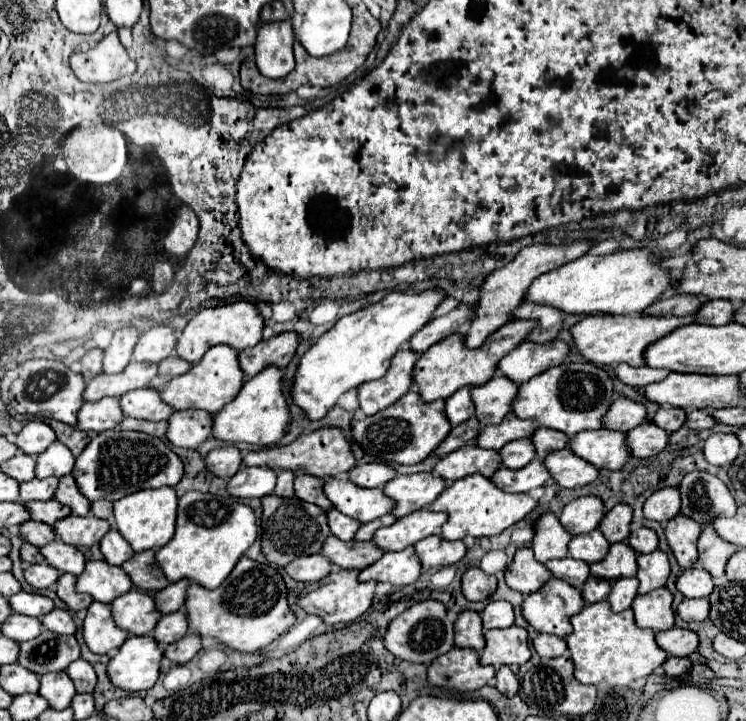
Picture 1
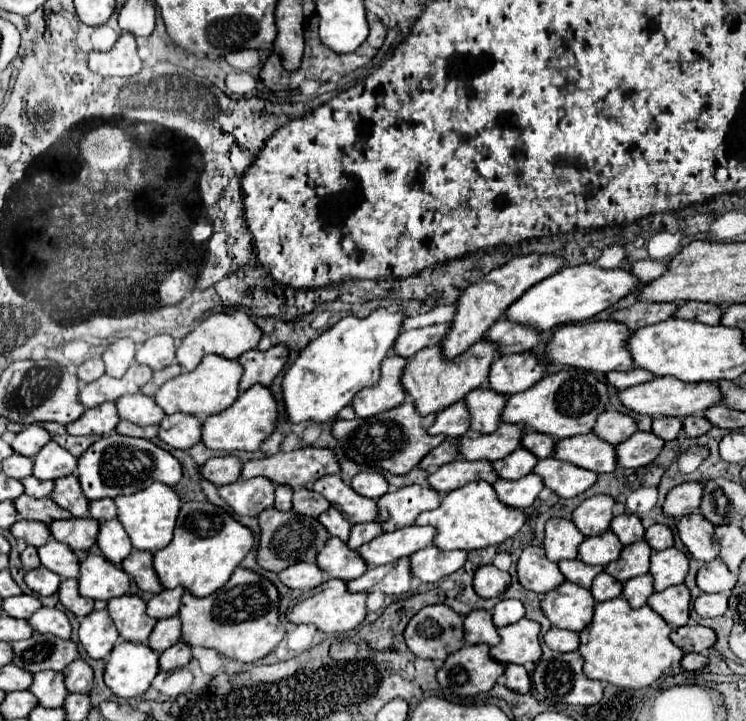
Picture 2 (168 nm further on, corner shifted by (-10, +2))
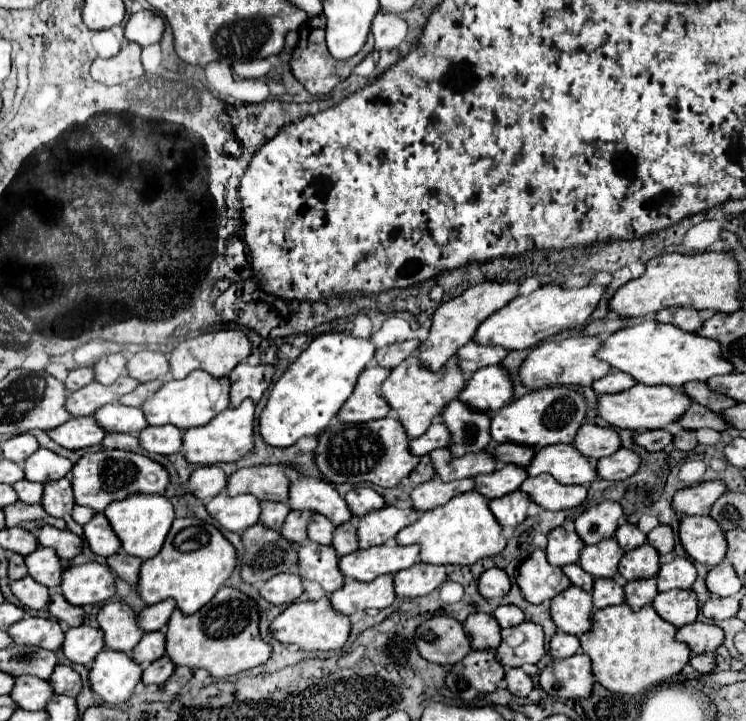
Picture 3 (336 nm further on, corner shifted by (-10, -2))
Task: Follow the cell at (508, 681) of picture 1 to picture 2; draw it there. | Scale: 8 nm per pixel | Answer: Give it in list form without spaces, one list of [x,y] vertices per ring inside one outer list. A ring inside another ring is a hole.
[[[507,665],[505,679],[505,685],[515,693],[529,693],[531,689],[531,677],[523,665]]]

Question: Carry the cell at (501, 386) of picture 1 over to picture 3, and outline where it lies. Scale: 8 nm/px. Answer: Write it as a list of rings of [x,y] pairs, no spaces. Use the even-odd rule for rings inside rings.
[[[457,399],[443,407],[441,419],[451,433],[447,449],[453,457],[463,457],[465,453],[479,453],[491,441],[489,415],[475,413]]]

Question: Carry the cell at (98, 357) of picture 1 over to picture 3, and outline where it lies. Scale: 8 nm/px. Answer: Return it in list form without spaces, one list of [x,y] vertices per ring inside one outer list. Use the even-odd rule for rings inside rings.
[[[77,367],[77,369],[69,371],[69,377],[65,379],[65,387],[69,391],[77,391],[77,389],[89,385],[93,381],[93,377],[95,375],[93,375],[93,369],[91,367]]]

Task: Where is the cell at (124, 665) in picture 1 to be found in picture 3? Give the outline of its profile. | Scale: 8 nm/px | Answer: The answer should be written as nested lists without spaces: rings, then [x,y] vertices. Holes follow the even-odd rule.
[[[103,649],[89,669],[91,691],[109,705],[121,705],[131,697],[133,687],[141,681],[141,665],[135,665],[129,655]]]

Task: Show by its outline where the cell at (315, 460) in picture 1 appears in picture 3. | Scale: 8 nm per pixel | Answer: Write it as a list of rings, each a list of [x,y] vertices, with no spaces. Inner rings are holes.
[[[261,465],[237,469],[227,481],[227,495],[243,495],[251,493],[259,501],[281,501],[287,503],[287,471],[289,465]]]

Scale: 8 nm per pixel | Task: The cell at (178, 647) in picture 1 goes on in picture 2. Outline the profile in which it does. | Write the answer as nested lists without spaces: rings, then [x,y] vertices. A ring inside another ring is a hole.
[[[179,641],[177,645],[169,647],[167,651],[161,653],[161,659],[159,659],[159,667],[161,671],[173,671],[173,669],[181,669],[185,667],[189,661],[191,661],[191,647],[183,641]]]

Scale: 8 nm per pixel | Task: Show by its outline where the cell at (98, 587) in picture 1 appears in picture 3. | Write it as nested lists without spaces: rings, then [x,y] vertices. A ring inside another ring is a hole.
[[[85,563],[77,567],[69,567],[61,575],[61,595],[71,605],[93,605],[113,597],[115,585],[113,575],[107,565],[99,563]]]

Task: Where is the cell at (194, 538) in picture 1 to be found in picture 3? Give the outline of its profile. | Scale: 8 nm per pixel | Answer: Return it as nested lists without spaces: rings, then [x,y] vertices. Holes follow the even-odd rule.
[[[195,517],[175,519],[171,531],[167,533],[163,549],[153,559],[143,561],[139,571],[137,593],[147,605],[155,605],[165,599],[175,599],[183,615],[193,615],[215,597],[215,593],[233,573],[235,563],[235,549],[217,527],[203,523]]]

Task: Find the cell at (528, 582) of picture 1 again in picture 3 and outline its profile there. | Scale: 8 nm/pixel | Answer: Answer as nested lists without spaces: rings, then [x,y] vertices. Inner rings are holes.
[[[535,549],[531,557],[521,563],[517,573],[517,585],[521,587],[529,603],[539,605],[565,591],[571,581],[559,567],[549,565],[543,549]]]

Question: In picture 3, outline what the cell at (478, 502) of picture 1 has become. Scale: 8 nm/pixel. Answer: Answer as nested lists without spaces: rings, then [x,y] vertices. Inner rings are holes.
[[[463,493],[441,505],[439,509],[431,509],[421,513],[419,519],[401,529],[395,537],[397,545],[419,545],[421,563],[431,565],[473,565],[483,557],[497,555],[505,549],[505,539],[501,537],[501,527],[493,519],[489,511],[489,501],[483,501],[479,493]]]

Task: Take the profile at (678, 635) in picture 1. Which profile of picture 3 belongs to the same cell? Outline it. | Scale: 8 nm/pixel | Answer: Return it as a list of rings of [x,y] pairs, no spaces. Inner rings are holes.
[[[689,623],[679,627],[677,631],[677,641],[683,641],[689,645],[689,649],[697,653],[715,653],[717,647],[723,643],[725,633],[721,627],[711,625],[711,623]]]

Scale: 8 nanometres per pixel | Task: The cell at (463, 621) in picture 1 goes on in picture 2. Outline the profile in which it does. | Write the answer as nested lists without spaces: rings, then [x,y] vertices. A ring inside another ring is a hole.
[[[477,609],[465,615],[465,641],[475,645],[475,643],[485,643],[485,645],[497,645],[499,635],[497,627],[493,625],[491,611]]]

